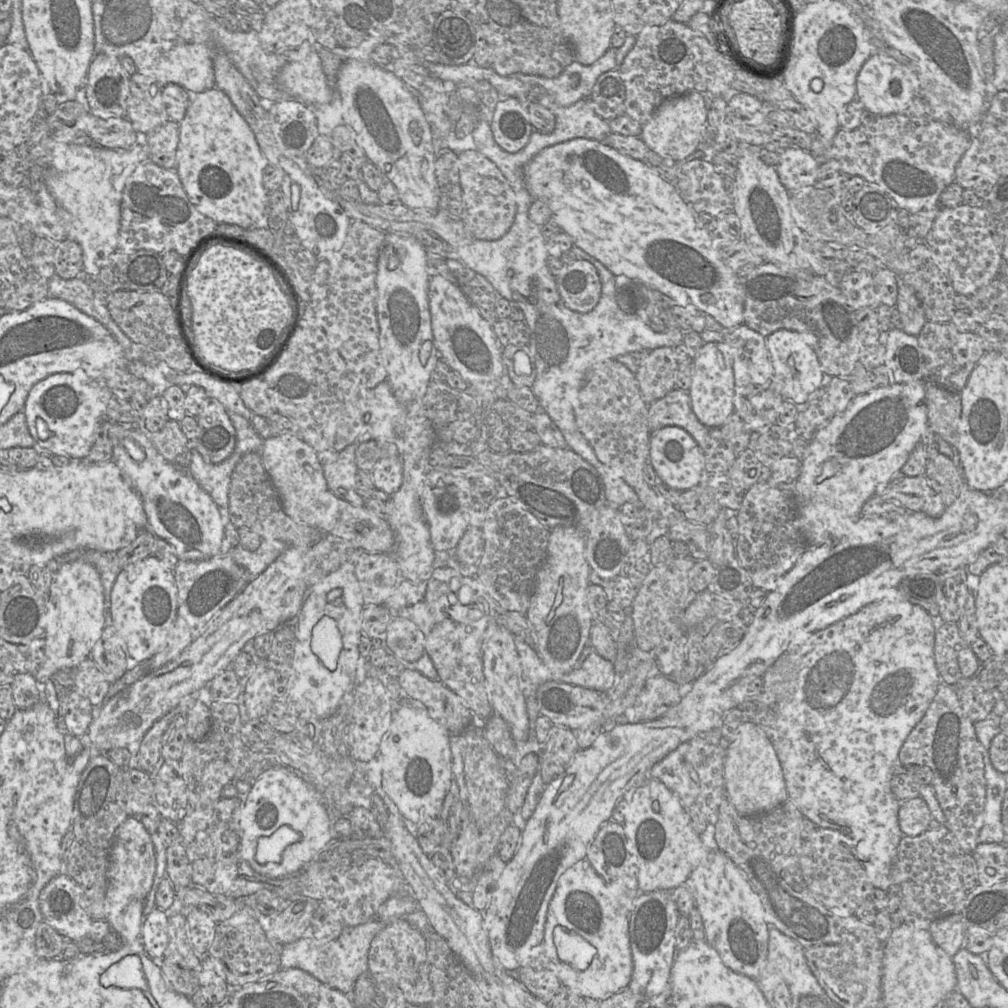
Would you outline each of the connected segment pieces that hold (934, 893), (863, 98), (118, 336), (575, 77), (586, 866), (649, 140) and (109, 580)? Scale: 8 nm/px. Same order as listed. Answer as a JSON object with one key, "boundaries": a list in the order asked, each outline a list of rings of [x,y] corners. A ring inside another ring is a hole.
{"boundaries":[[[[941,682],[937,693],[920,722],[910,732],[903,743],[898,762],[901,766],[928,766],[932,771],[932,786],[946,823],[937,830],[928,829],[918,836],[903,836],[892,870],[892,884],[901,887],[901,900],[898,910],[892,916],[892,929],[895,922],[912,924],[929,930],[936,919],[950,914],[960,914],[967,892],[963,885],[963,864],[966,854],[973,854],[978,845],[978,835],[983,825],[986,802],[986,782],[982,745],[979,742],[974,722],[968,717],[954,685]]],[[[873,53],[862,65],[856,79],[856,97],[863,104],[866,114],[891,115],[903,112],[916,94],[917,73],[909,63],[894,57]]],[[[55,273],[48,279],[48,293],[49,296],[72,304],[81,312],[100,322],[122,347],[126,361],[131,361],[132,341],[112,319],[106,306],[106,299],[96,294],[82,277],[63,279]]],[[[610,47],[591,65],[583,65],[573,60],[557,77],[548,78],[522,73],[513,74],[510,77],[518,78],[524,83],[541,86],[552,102],[568,107],[579,100],[589,100],[599,76],[614,69],[619,70],[616,65],[616,48]]],[[[587,860],[577,862],[564,872],[549,904],[544,931],[544,953],[554,965],[562,986],[599,1001],[628,989],[633,972],[629,917],[635,904],[636,900],[633,901],[629,895],[613,894],[603,877]],[[556,926],[579,934],[596,948],[596,956],[586,970],[576,970],[558,958],[553,941]]],[[[689,92],[662,102],[642,126],[640,138],[654,153],[674,161],[682,161],[698,150],[707,124],[704,98],[699,92]]],[[[79,549],[56,557],[62,564],[71,561],[85,561],[92,564],[98,571],[103,586],[104,600],[111,601],[111,591],[120,572],[119,560],[115,552],[91,549]]]]}

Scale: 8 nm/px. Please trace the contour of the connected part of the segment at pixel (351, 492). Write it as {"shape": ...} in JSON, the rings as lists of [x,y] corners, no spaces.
{"shape":[[[355,443],[350,444],[338,453],[338,458],[334,463],[322,465],[322,467],[331,492],[353,506],[361,507],[365,506],[365,498],[356,492],[355,475],[358,467],[355,453],[357,445]]]}

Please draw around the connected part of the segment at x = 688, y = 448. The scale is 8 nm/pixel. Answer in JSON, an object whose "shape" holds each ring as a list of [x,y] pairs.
{"shape":[[[665,426],[650,433],[649,462],[663,483],[675,490],[687,490],[699,485],[705,467],[701,448],[687,431],[678,426]]]}

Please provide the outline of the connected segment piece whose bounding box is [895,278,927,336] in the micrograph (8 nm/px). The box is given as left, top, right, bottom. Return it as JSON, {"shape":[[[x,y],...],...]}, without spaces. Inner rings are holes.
{"shape":[[[898,278],[898,296],[896,306],[901,314],[903,331],[909,335],[919,335],[927,321],[921,301],[914,290]]]}

